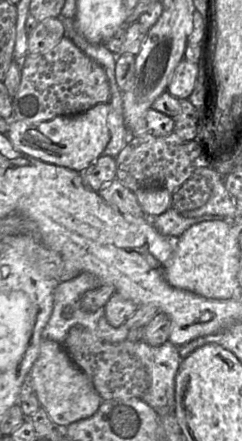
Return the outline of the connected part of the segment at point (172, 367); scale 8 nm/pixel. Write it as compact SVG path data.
M127 339L119 344L138 358L148 373L150 384L142 399L160 417L174 412L175 376L181 363L179 347L170 340L159 346Z

